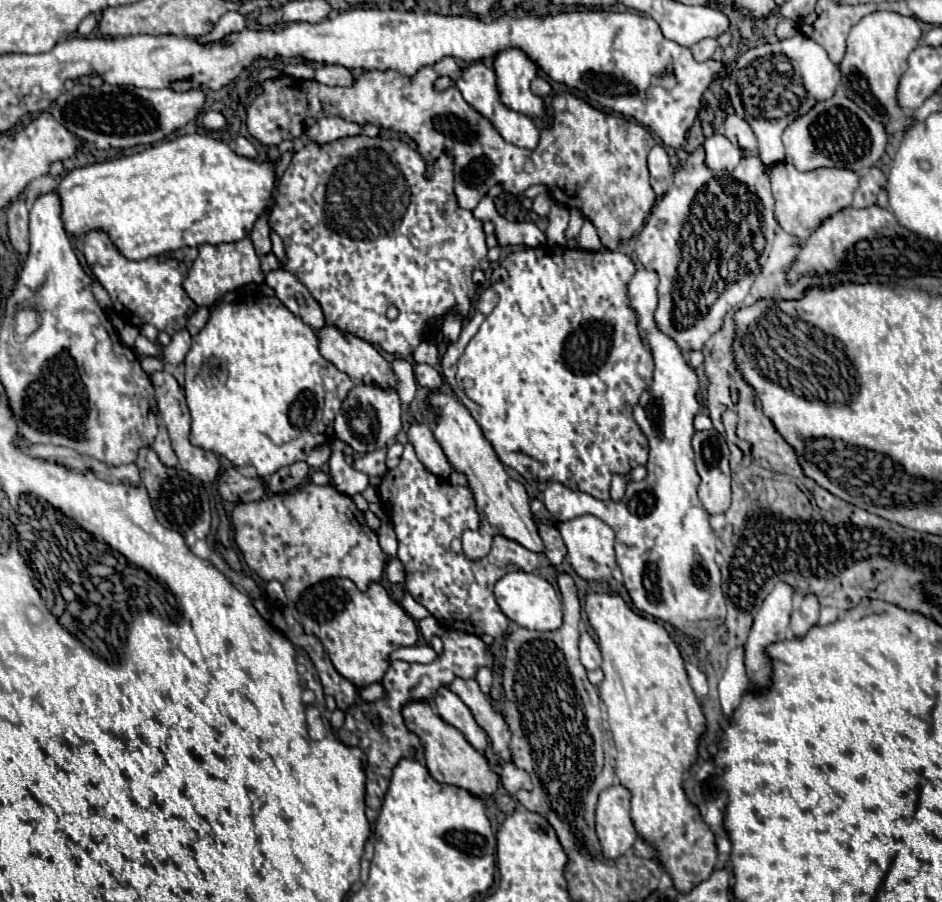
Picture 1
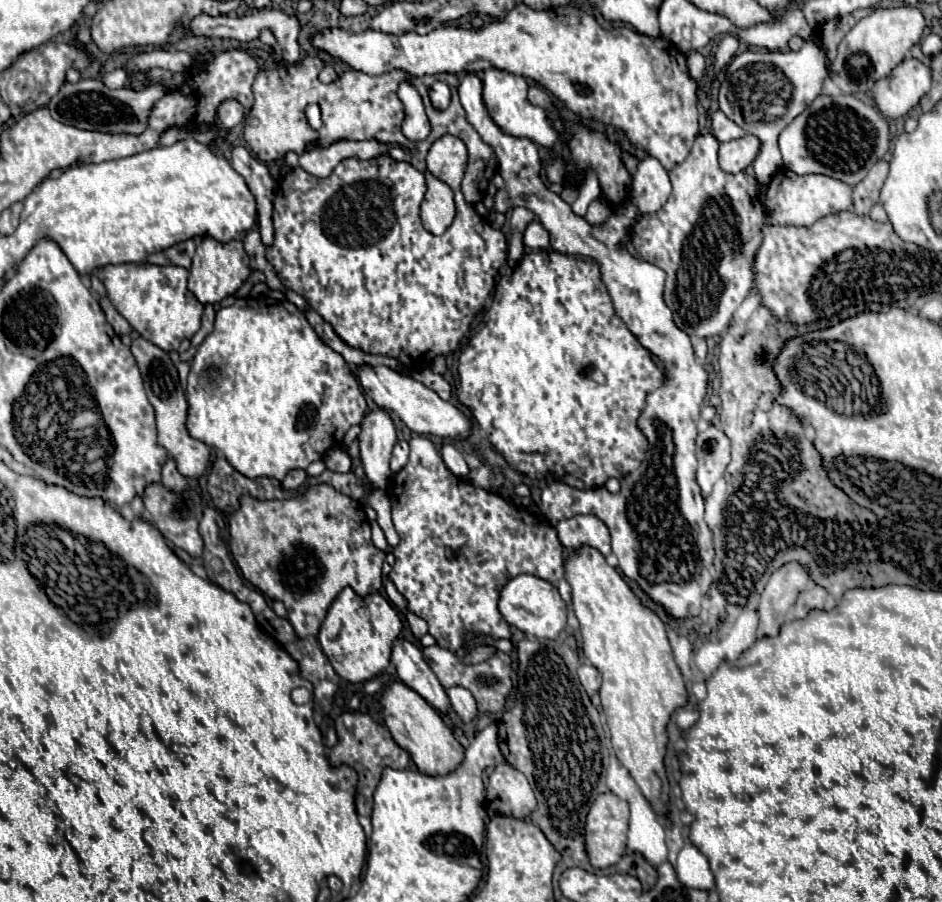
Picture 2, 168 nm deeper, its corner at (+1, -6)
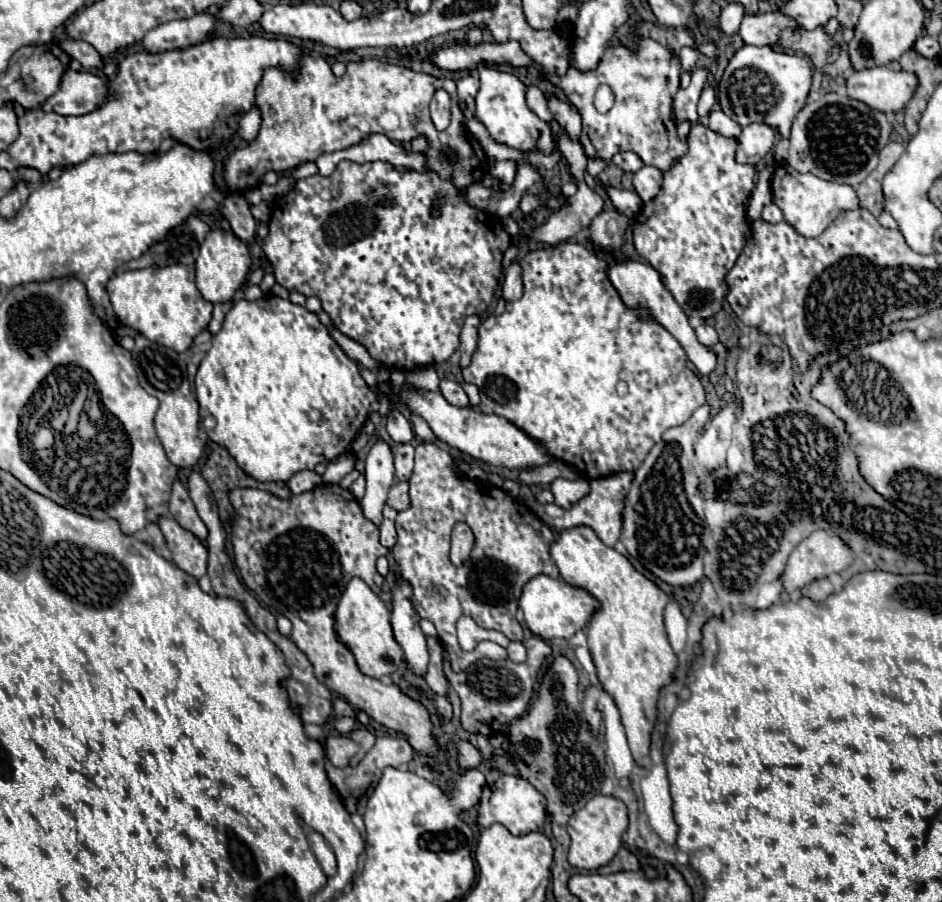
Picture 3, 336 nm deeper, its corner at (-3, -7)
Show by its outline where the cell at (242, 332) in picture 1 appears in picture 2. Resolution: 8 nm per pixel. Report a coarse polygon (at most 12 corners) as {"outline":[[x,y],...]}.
{"outline":[[238,298],[188,376],[188,432],[248,478],[368,410],[288,300]]}

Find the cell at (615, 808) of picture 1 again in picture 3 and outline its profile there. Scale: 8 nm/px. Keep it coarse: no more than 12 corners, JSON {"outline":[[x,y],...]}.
{"outline":[[594,795],[570,817],[568,861],[596,871],[622,847],[628,809]]}

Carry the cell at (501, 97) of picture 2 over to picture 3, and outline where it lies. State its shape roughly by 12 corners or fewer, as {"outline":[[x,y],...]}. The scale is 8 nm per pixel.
{"outline":[[480,67],[476,117],[492,139],[552,153],[554,133],[512,73]]}

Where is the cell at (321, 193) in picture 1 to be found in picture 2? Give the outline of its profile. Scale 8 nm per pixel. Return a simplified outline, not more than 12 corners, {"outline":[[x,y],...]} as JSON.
{"outline":[[442,136],[444,236],[394,158],[302,168],[266,260],[352,348],[460,346],[508,256]]}

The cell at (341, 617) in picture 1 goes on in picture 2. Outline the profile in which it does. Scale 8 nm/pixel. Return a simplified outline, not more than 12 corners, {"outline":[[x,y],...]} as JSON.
{"outline":[[350,586],[318,642],[348,682],[390,664],[402,620],[380,594]]}

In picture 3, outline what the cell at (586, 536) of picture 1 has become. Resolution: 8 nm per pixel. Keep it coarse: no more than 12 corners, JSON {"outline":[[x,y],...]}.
{"outline":[[632,473],[590,481],[572,509],[534,503],[554,531],[586,525],[614,547]]}

